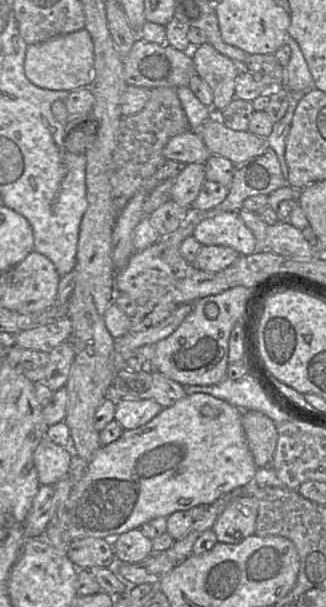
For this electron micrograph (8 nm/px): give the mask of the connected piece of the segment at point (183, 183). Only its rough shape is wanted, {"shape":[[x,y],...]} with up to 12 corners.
{"shape":[[205,164],[185,165],[170,200],[189,208],[205,180]]}

